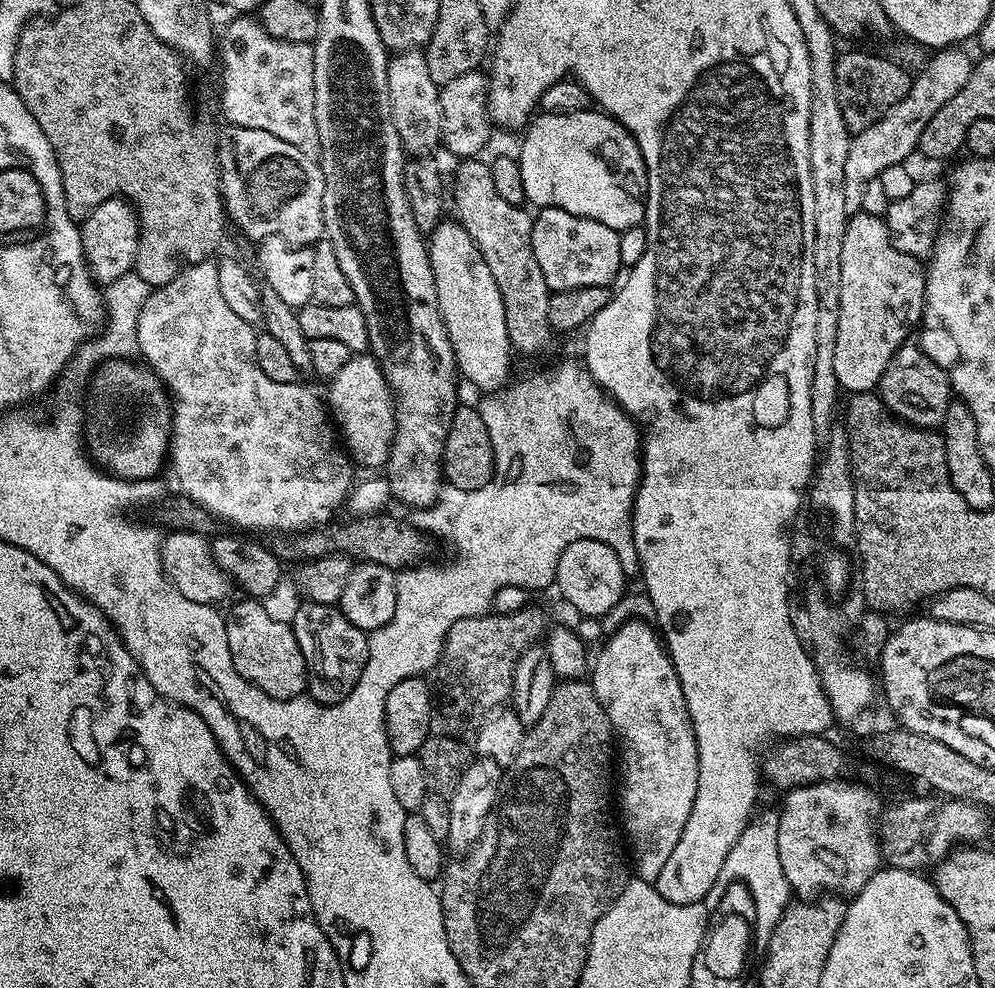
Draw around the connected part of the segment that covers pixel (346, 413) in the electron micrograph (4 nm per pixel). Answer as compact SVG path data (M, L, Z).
M353 355L327 387L326 404L338 432L340 428L339 435L347 455L359 467L361 464L364 468L383 469L387 465L392 439L396 433L396 406L375 356Z

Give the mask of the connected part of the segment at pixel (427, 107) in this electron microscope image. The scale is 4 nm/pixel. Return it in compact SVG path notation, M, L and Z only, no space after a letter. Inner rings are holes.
M404 51L391 57L388 62L387 94L388 104L391 106L391 120L394 122L395 132L398 134L401 147L407 155L426 156L435 147L438 148L441 136L441 100L439 85L430 78L429 67L421 51Z

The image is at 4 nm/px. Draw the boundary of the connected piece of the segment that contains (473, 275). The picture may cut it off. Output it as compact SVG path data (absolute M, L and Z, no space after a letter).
M441 219L427 237L426 247L438 306L454 349L459 375L481 388L481 393L499 393L509 383L508 367L512 364L514 349L506 330L506 306L502 306L502 294L494 282L494 274L490 274L490 266L486 266L470 234L466 234L455 219Z

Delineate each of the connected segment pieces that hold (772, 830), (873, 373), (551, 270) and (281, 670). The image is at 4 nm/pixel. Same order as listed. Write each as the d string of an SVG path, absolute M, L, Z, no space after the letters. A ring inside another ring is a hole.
M775 809L762 813L759 811L753 815L747 826L743 828L738 841L731 847L722 864L722 869L719 870L718 878L706 897L707 903L715 906L730 884L739 882L746 885L754 898L756 911L754 940L760 946L768 945L770 934L774 934L774 926L778 926L782 914L788 909L790 903L790 889L786 882L785 871L782 869L782 860L778 857L779 821L780 815Z
M859 211L855 215L856 224L848 224L846 238L842 238L842 302L838 310L838 336L834 342L834 378L838 378L841 389L848 394L873 391L879 385L886 366L892 361L892 357L900 349L900 345L911 337L908 335L911 334L912 327L914 327L914 332L917 325L921 323L924 315L924 277L926 275L925 265L917 257L906 254L892 245L887 223L883 219L875 216L874 219L868 220L870 214L863 211ZM848 244L852 244L852 260L848 260Z
M542 208L532 222L532 250L553 293L574 290L576 287L609 287L622 265L619 260L620 233L602 222L575 216L561 208Z
M240 598L236 605L232 608L232 613L226 616L226 638L230 646L230 654L234 658L234 666L238 670L238 674L242 674L242 678L246 678L254 686L258 686L266 694L270 694L270 698L278 698L279 700L293 700L295 696L305 695L308 687L308 667L304 661L302 650L298 646L298 638L294 638L294 630L291 623L287 619L275 620L266 609L263 608L261 601L256 598ZM274 638L278 638L278 652L270 652L268 642L276 642ZM270 654L276 654L278 662L268 662Z

